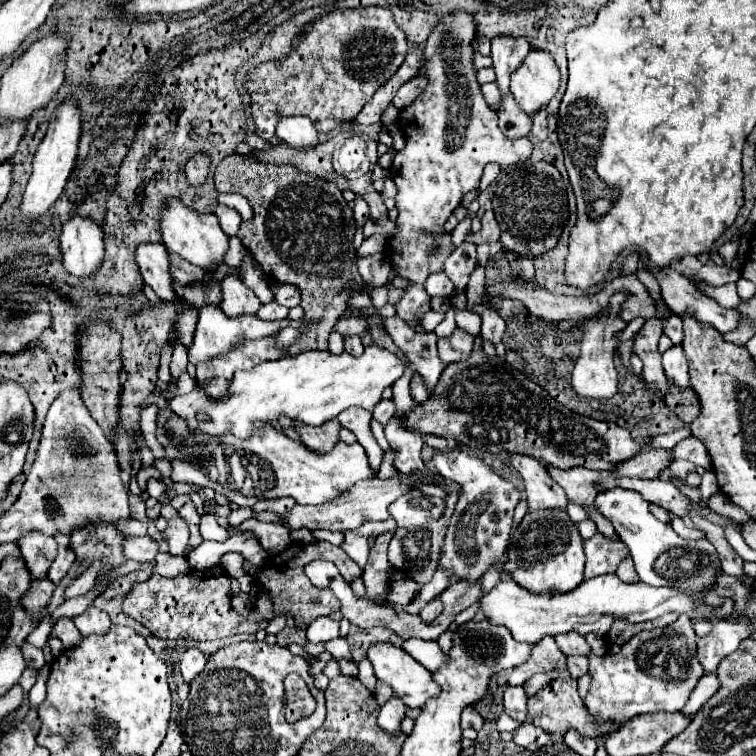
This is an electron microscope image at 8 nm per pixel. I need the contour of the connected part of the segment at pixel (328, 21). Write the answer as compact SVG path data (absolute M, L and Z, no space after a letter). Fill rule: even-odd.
M380 6L368 8L340 8L330 10L320 18L310 22L310 30L306 30L298 42L292 46L286 58L268 60L254 66L246 80L244 88L250 92L250 110L256 124L256 134L264 140L270 140L276 132L276 124L282 116L308 116L316 130L328 134L344 122L352 122L362 106L374 96L374 92L400 68L404 56L408 52L408 40L404 32L394 22L394 14Z

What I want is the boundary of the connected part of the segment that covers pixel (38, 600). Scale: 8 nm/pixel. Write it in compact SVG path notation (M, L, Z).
M38 578L38 582L30 582L30 588L22 596L22 606L30 612L38 612L48 604L52 592L54 592L54 584L48 578Z

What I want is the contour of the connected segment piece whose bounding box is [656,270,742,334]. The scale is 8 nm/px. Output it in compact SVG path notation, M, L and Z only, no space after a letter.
M656 272L656 280L662 288L664 302L680 316L684 312L690 312L696 320L712 324L718 332L730 332L740 324L738 310L726 310L716 300L704 296L698 286L694 286L688 278L684 278L678 272Z

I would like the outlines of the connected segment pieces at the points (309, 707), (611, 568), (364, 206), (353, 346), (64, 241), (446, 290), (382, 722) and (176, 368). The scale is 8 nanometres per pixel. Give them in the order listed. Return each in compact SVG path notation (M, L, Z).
M290 674L286 676L284 686L286 686L286 698L288 698L288 704L285 706L286 722L292 724L310 716L316 708L316 700L310 694L306 682L298 674Z
M596 532L592 538L584 540L584 550L586 550L584 578L614 574L618 564L630 554L630 550L626 550L624 542L606 538L600 532Z
M359 196L354 200L354 218L356 224L364 224L368 218L368 204Z
M346 336L344 338L344 348L346 348L346 352L350 352L350 354L354 354L354 356L360 356L362 354L362 342L360 342L360 336Z
M72 216L62 226L60 248L64 266L74 276L86 276L98 270L104 258L102 228L90 216Z
M438 272L438 274L432 274L430 278L426 278L426 292L430 296L444 296L444 298L448 298L452 294L452 290L454 290L454 284L444 272Z
M390 698L382 708L378 716L378 726L386 730L388 734L398 734L400 732L400 722L406 714L406 704L400 698Z
M176 344L174 354L172 354L172 362L170 362L170 372L172 372L172 378L174 378L174 380L186 370L186 364L188 364L186 348L184 348L182 344Z

